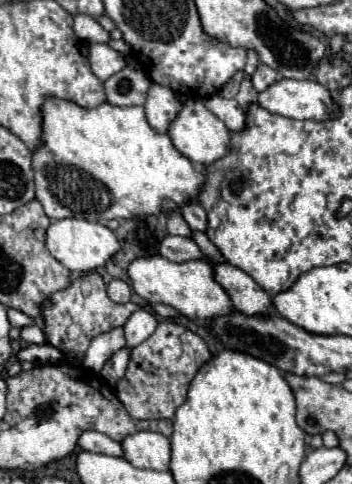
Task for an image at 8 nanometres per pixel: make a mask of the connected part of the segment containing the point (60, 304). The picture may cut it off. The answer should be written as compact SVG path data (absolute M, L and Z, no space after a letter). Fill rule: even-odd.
M89 272L81 278L77 278L69 288L65 290L59 290L55 292L51 298L49 298L49 304L45 306L43 310L43 318L45 318L45 336L47 336L47 342L51 342L57 350L61 352L75 352L77 354L77 360L73 362L75 366L79 366L83 362L83 356L85 356L85 350L89 348L91 340L97 338L99 334L103 332L109 332L113 328L119 328L127 322L127 318L139 310L141 306L129 302L129 304L115 304L109 300L107 296L107 286L103 284L101 276L97 272ZM77 324L81 328L79 336L75 340L69 338L69 328Z

